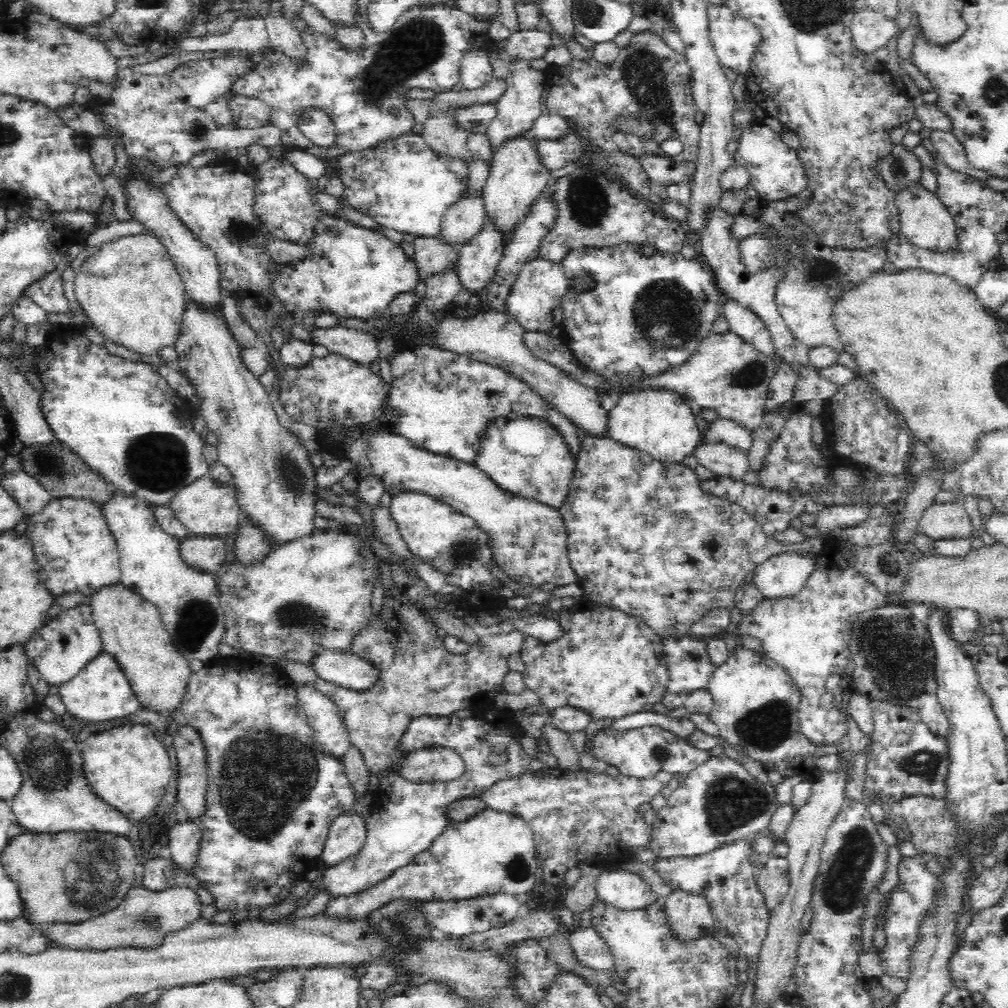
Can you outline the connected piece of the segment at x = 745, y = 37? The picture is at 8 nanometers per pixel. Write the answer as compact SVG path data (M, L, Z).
M707 4L709 37L719 64L735 73L746 74L752 67L752 57L762 43L760 27L736 16L727 6Z

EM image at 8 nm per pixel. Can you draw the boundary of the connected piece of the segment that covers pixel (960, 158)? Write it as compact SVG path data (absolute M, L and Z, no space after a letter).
M932 129L929 139L935 146L936 152L944 159L944 162L952 169L969 174L974 178L986 180L992 178L990 171L974 168L968 161L964 145L954 136L954 133Z

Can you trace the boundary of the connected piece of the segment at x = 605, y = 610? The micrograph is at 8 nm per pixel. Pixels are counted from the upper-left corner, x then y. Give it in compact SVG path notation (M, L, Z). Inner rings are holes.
M578 598L572 606L562 608L558 621L566 631L564 638L545 644L537 638L527 636L519 653L526 667L523 682L534 694L538 694L544 707L552 710L571 706L584 710L588 719L598 722L620 720L637 712L652 712L654 704L662 702L668 691L669 672L659 643L660 636L644 620L616 607L601 605L588 598Z

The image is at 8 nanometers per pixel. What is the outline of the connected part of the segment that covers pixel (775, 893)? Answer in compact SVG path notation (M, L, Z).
M771 857L758 870L756 882L758 890L764 895L766 907L776 908L789 891L789 863L787 858Z

